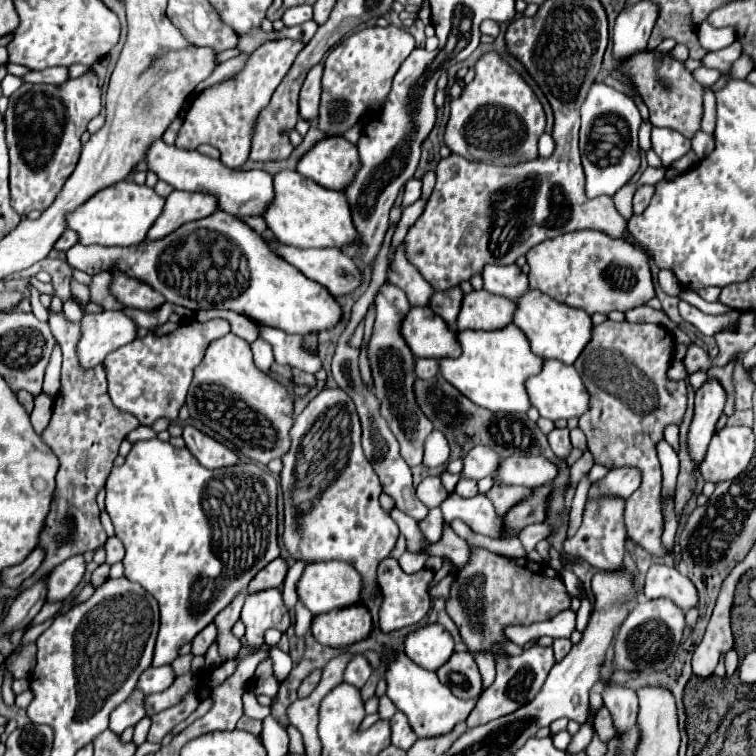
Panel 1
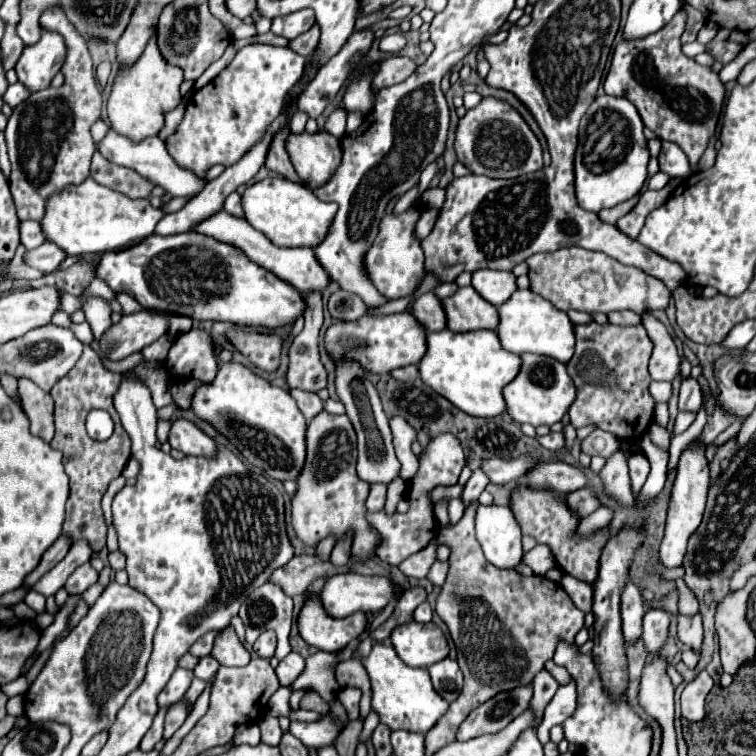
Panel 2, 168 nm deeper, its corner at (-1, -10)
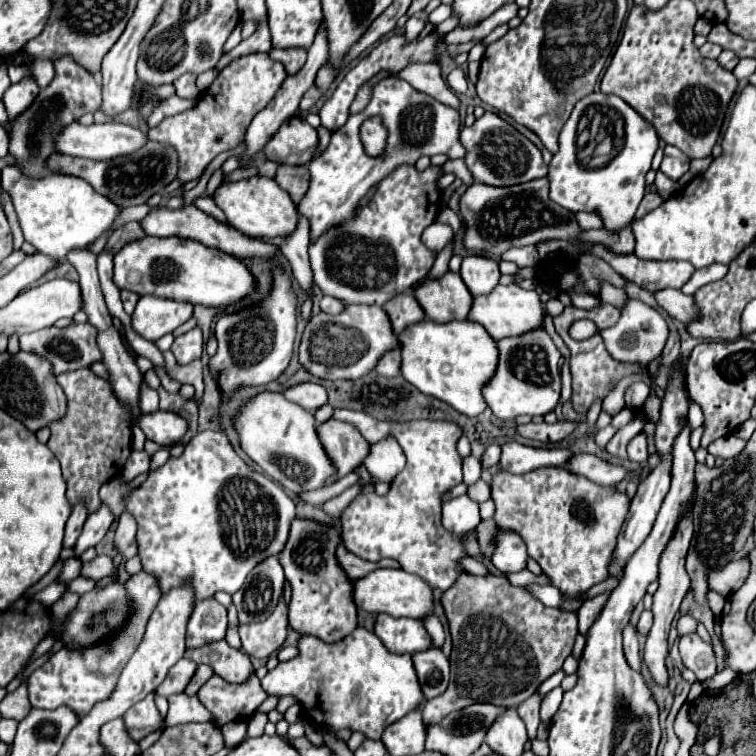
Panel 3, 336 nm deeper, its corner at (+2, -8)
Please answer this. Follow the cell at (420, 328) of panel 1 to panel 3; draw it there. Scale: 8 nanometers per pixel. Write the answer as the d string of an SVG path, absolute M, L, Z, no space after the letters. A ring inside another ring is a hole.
M351 304L343 314L331 316L321 312L309 318L299 346L299 360L317 378L357 380L375 370L387 350L399 350L399 338L391 330L391 320L383 306Z

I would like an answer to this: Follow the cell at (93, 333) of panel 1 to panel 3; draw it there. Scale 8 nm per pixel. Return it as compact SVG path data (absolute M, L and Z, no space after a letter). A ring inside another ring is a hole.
M141 296L135 312L131 314L131 328L145 340L159 340L161 336L173 332L177 326L187 322L193 314L191 304Z

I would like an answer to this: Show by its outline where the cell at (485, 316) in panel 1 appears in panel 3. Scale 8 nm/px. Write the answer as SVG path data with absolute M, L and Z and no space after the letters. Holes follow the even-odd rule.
M447 272L439 280L427 280L415 288L415 296L425 310L427 318L433 322L467 320L471 312L471 292L463 286L459 274Z

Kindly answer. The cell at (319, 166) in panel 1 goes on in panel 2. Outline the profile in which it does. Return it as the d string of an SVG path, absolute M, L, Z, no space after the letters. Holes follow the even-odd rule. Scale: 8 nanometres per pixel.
M328 132L308 134L292 134L286 138L286 152L290 154L290 162L298 176L310 186L316 188L324 184L334 168L338 168L342 158L342 148L338 138L330 136Z

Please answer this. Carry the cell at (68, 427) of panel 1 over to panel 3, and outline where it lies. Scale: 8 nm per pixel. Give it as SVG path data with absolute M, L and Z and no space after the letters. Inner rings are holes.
M89 368L59 374L57 382L67 396L67 414L61 420L51 422L51 438L47 446L61 462L69 504L75 506L83 502L87 506L87 514L93 514L101 506L99 488L119 474L131 454L131 422L123 406L113 396L107 380L95 376Z

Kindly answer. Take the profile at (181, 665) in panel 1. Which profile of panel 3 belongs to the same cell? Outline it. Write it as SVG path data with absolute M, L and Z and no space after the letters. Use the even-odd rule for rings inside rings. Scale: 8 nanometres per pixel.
M225 640L213 642L197 650L185 650L185 658L193 660L195 664L209 664L215 670L215 674L231 682L243 682L253 672L249 654L231 648Z

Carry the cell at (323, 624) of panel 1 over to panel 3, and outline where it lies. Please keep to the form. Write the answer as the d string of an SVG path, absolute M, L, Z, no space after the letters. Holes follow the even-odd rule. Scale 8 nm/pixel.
M295 518L289 540L279 556L285 578L291 582L293 594L289 602L289 624L299 634L317 636L323 642L339 642L357 628L357 608L351 600L351 580L337 566L335 548L339 534L335 528Z

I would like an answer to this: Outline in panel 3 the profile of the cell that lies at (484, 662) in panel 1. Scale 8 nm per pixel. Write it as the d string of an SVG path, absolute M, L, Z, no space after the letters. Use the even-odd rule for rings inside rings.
M361 626L357 630L353 630L347 638L343 638L335 644L325 644L315 636L301 636L299 650L301 650L301 654L297 658L291 658L287 662L279 662L277 668L273 668L261 680L261 684L269 694L297 696L303 710L305 710L305 716L317 724L327 724L337 730L351 728L355 732L367 734L367 738L371 738L371 740L379 740L383 730L389 724L403 718L403 714L421 709L423 702L425 702L421 686L419 686L419 678L417 678L413 662L411 662L411 656L409 654L391 654L375 634L363 630ZM307 696L317 696L315 708L307 706Z

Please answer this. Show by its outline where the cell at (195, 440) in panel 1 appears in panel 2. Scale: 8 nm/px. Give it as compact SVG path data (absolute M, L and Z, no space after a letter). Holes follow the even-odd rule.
M186 418L172 420L168 444L190 456L214 456L214 440Z

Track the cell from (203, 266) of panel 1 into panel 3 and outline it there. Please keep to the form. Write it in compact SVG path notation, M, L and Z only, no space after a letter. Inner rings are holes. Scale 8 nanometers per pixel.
M145 236L129 242L113 256L113 264L113 282L121 290L131 290L139 296L151 294L175 302L191 302L193 306L201 304L207 308L225 308L257 292L255 276L241 260L201 242L177 236Z

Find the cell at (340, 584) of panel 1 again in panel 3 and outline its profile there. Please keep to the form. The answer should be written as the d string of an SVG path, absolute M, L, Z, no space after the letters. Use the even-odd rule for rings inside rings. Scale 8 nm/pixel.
M375 570L359 580L353 580L353 602L357 608L363 608L371 614L389 614L389 616L407 616L421 620L423 616L433 612L433 592L419 578L405 570Z

